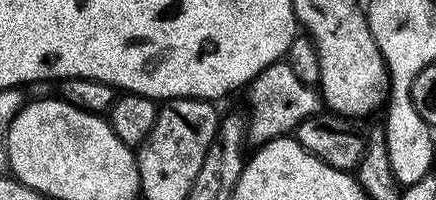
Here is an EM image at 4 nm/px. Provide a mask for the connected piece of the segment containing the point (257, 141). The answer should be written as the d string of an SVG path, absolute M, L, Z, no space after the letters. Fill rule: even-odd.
M277 62L266 66L247 85L248 104L252 107L252 117L247 117L247 139L253 145L267 144L279 136L295 133L296 128L306 118L317 115L322 108L322 97L315 87L304 84L304 80L288 65L288 62Z

